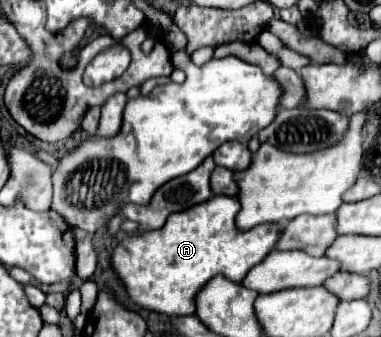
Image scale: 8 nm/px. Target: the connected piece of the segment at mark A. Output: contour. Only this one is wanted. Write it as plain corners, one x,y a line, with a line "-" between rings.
212,196
188,210
174,212
158,230
126,236
112,250
110,266
124,284
128,298
150,312
166,316
194,314
194,296
198,290
222,274
232,282
240,282
246,272
274,250
280,236
278,224
260,224
252,230
238,230
234,218
238,214
238,200
228,196

